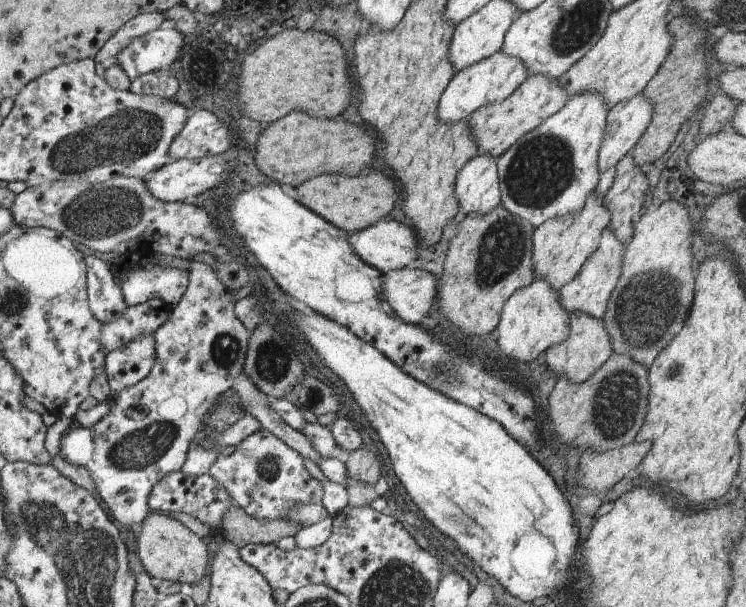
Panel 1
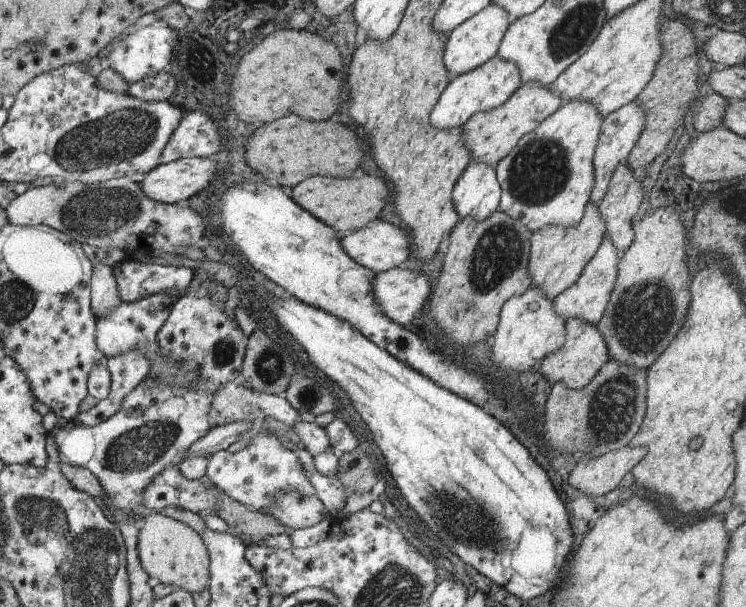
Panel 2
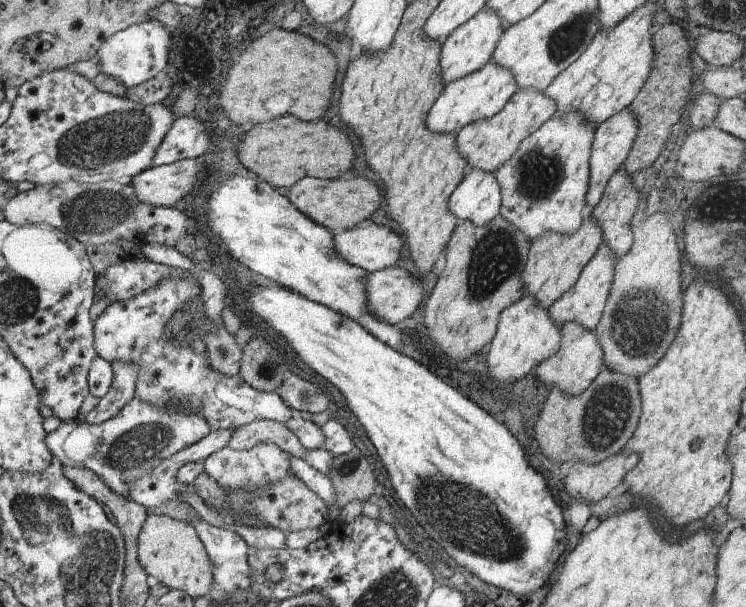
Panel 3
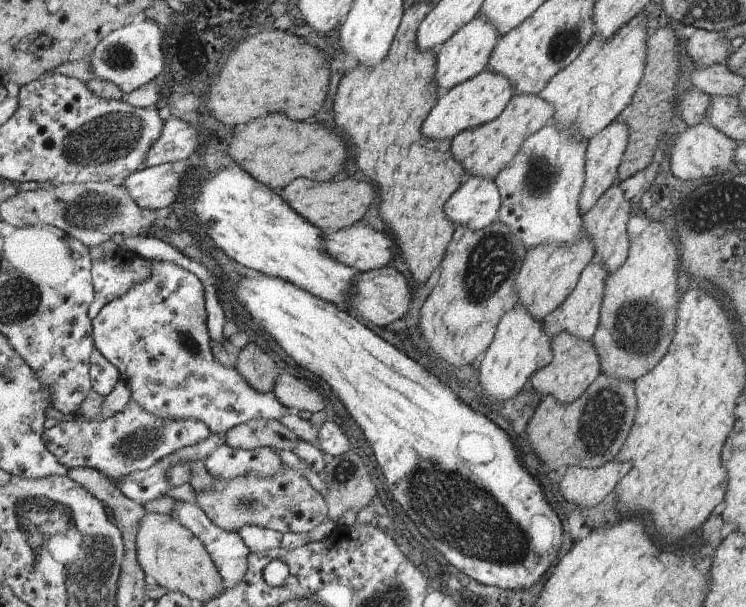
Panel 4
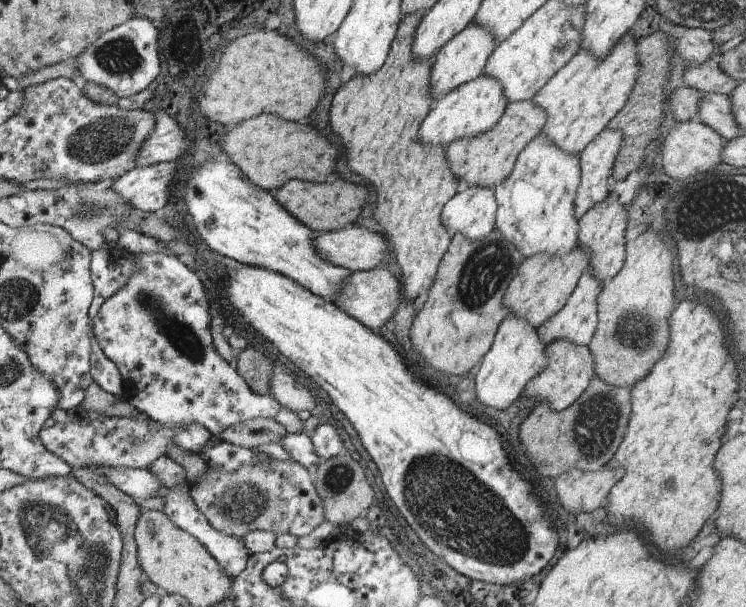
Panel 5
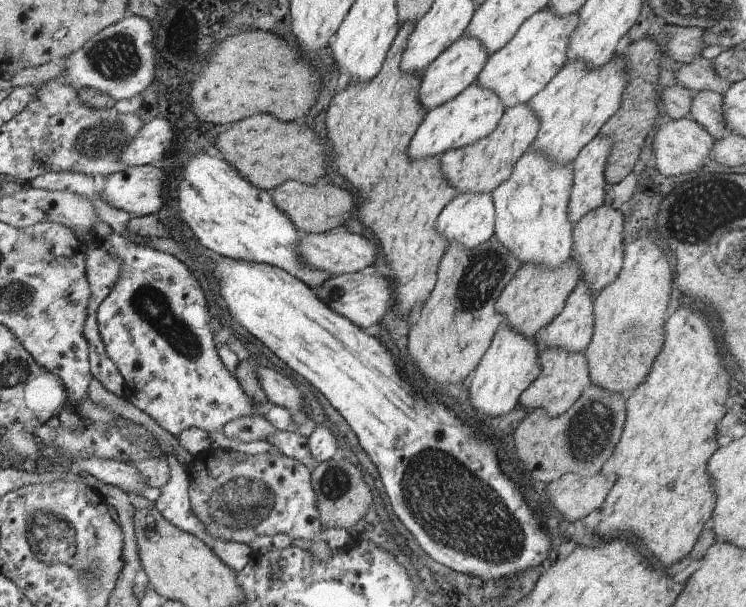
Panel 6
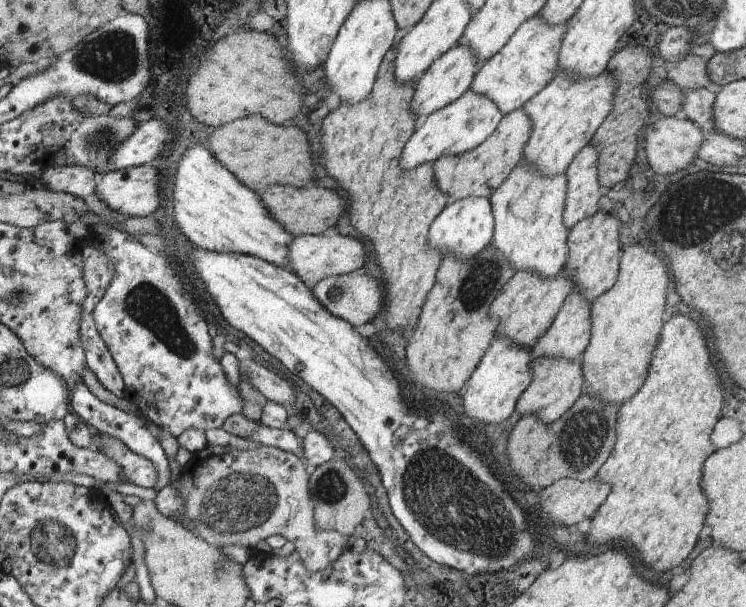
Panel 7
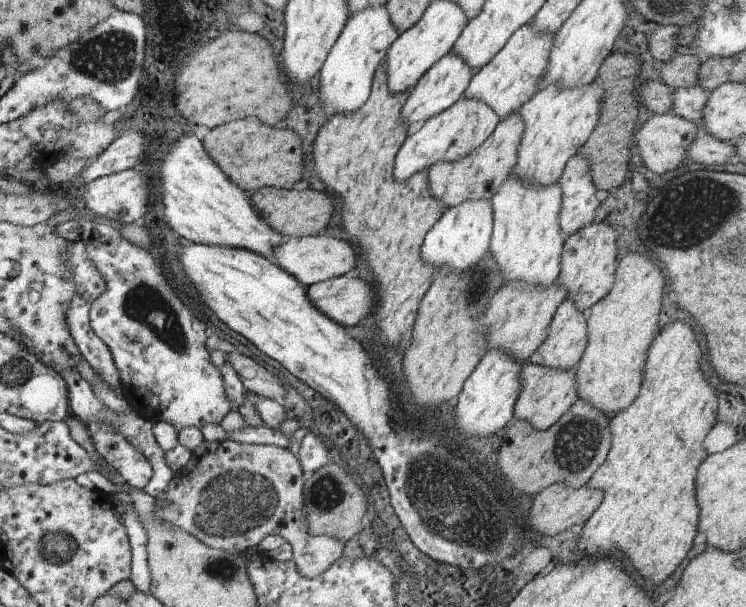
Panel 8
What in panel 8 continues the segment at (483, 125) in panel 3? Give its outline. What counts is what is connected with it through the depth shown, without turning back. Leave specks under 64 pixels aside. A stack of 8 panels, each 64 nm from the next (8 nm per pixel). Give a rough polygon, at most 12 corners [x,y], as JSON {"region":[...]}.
{"region":[[517,111],[469,157],[427,171],[446,209],[492,198],[513,176]]}

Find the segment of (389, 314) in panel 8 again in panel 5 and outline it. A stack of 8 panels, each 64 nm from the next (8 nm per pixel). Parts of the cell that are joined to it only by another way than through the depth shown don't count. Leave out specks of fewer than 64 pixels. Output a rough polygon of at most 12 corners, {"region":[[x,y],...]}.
{"region":[[427,13],[402,18],[383,68],[332,98],[347,166],[408,301],[436,282],[464,186],[449,145],[423,146]]}

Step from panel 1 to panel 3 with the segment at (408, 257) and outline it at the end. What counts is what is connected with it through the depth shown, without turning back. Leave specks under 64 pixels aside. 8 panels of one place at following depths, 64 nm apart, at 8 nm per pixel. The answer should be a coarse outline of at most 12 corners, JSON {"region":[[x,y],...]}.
{"region":[[363,221],[335,250],[368,273],[393,268],[403,240]]}

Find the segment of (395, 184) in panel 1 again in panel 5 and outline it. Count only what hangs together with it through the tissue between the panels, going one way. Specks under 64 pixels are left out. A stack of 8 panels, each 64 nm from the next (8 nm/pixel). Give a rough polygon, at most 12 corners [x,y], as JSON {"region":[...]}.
{"region":[[293,179],[274,198],[318,234],[355,224],[371,189]]}

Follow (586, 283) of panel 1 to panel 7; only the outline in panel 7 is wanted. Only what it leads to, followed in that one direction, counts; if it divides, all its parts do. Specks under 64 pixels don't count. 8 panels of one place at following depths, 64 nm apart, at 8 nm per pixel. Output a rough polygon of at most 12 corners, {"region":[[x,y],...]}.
{"region":[[575,290],[533,359],[583,358],[592,306]]}

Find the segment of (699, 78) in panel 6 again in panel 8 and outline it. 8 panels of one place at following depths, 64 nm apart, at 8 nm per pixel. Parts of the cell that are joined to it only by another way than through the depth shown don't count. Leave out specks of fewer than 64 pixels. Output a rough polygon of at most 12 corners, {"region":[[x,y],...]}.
{"region":[[675,53],[659,79],[671,90],[699,86],[701,60]]}

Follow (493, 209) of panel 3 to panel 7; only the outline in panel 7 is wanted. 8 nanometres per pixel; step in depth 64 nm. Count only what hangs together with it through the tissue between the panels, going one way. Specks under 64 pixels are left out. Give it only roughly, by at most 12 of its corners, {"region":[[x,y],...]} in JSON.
{"region":[[490,198],[449,204],[428,246],[469,261],[494,240]]}

